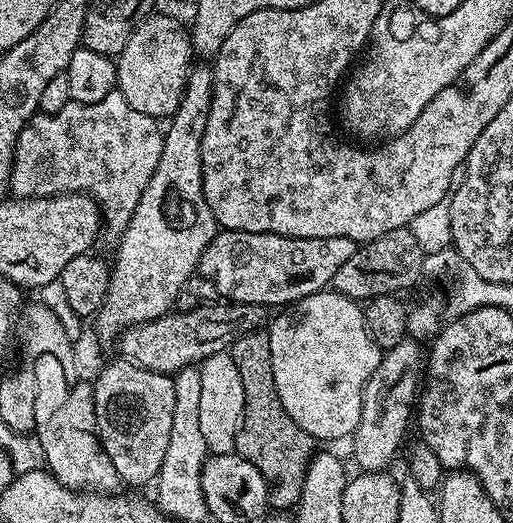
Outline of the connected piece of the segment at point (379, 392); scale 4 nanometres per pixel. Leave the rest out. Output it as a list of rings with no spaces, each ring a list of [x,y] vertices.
[[[407,336],[392,349],[383,353],[376,372],[366,385],[360,408],[360,424],[352,435],[354,462],[362,472],[382,472],[398,454],[406,429],[412,426],[412,415],[416,410],[416,395],[420,390],[420,379],[424,374],[424,350]]]

